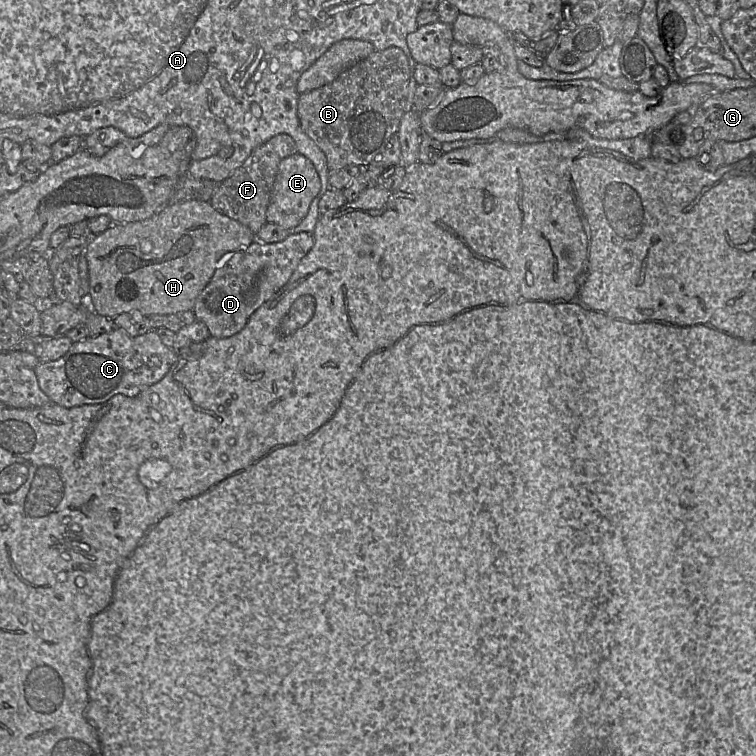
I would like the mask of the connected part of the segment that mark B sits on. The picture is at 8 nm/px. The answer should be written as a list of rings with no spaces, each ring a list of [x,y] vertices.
[[[389,47],[374,51],[344,70],[331,83],[299,94],[297,115],[300,126],[326,155],[330,174],[348,165],[366,168],[385,149],[388,141],[397,135],[401,118],[409,109],[409,81],[410,70],[405,54],[400,48]]]

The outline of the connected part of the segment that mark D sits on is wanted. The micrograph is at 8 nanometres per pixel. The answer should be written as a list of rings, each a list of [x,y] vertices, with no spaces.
[[[290,234],[283,241],[264,244],[254,242],[247,248],[230,253],[215,270],[199,294],[193,313],[215,338],[227,338],[241,331],[249,317],[271,299],[290,279],[301,259],[314,244],[312,234]]]

